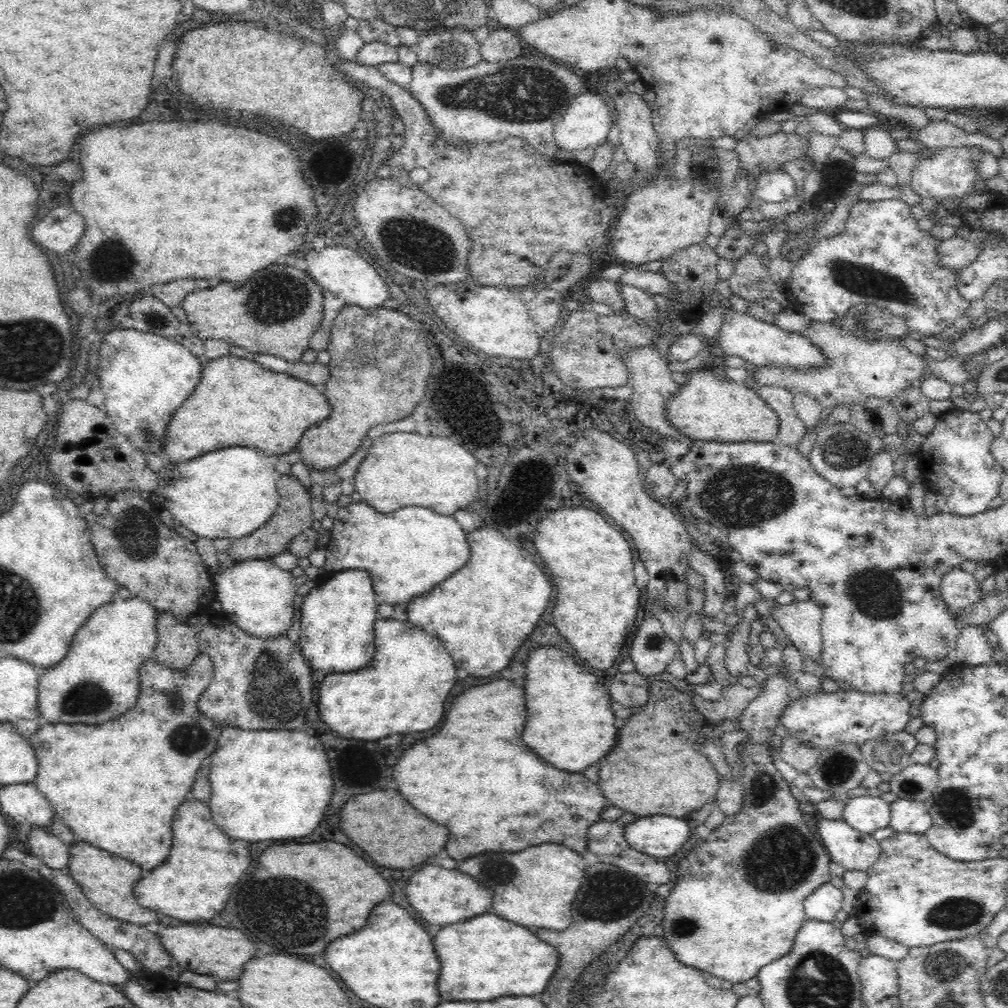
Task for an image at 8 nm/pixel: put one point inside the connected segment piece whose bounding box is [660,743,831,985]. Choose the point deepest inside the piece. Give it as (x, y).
(758, 867)

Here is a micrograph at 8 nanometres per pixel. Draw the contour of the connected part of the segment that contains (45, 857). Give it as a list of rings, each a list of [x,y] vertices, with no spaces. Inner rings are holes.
[[[32,827],[29,834],[30,854],[40,858],[50,868],[66,871],[70,858],[69,846],[52,835],[50,829]]]

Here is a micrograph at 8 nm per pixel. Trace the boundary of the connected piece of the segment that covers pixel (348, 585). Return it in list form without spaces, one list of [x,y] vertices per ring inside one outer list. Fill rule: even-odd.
[[[350,569],[337,572],[325,582],[320,582],[304,597],[301,605],[301,626],[299,631],[299,647],[304,658],[314,670],[322,672],[356,672],[366,668],[372,662],[376,652],[374,646],[374,620],[378,603],[372,590],[372,577],[368,571]]]

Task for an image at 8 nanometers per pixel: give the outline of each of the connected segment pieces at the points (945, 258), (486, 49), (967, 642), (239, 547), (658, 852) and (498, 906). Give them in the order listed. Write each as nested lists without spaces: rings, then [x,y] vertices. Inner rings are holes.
[[[960,236],[942,240],[936,248],[941,266],[946,266],[953,271],[971,264],[978,258],[978,252],[980,252],[980,239],[965,240]]]
[[[503,27],[489,32],[481,42],[480,54],[488,62],[522,57],[522,42],[515,30]]]
[[[961,625],[957,636],[956,662],[958,665],[980,666],[980,664],[999,664],[992,657],[993,648],[988,645],[984,631],[986,625]]]
[[[292,475],[279,476],[277,480],[279,503],[272,518],[257,528],[252,534],[239,539],[231,539],[227,553],[232,562],[244,562],[250,559],[271,559],[274,555],[287,551],[288,544],[301,532],[312,526],[314,516],[311,508],[311,496],[308,488],[299,483]]]
[[[648,816],[636,819],[625,827],[624,838],[638,852],[663,859],[674,854],[690,838],[687,818]]]
[[[542,843],[536,846],[524,848],[522,852],[508,854],[508,852],[484,852],[474,858],[468,858],[464,862],[458,862],[458,868],[466,874],[470,874],[477,882],[489,888],[493,892],[493,902],[490,912],[529,928],[533,933],[539,928],[549,931],[561,931],[572,924],[572,901],[576,898],[582,885],[587,869],[585,859],[578,852],[563,844]]]

